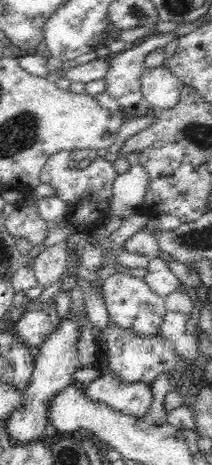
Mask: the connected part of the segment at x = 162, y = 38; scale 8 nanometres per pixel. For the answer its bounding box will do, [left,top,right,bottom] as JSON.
[104,32,176,115]

